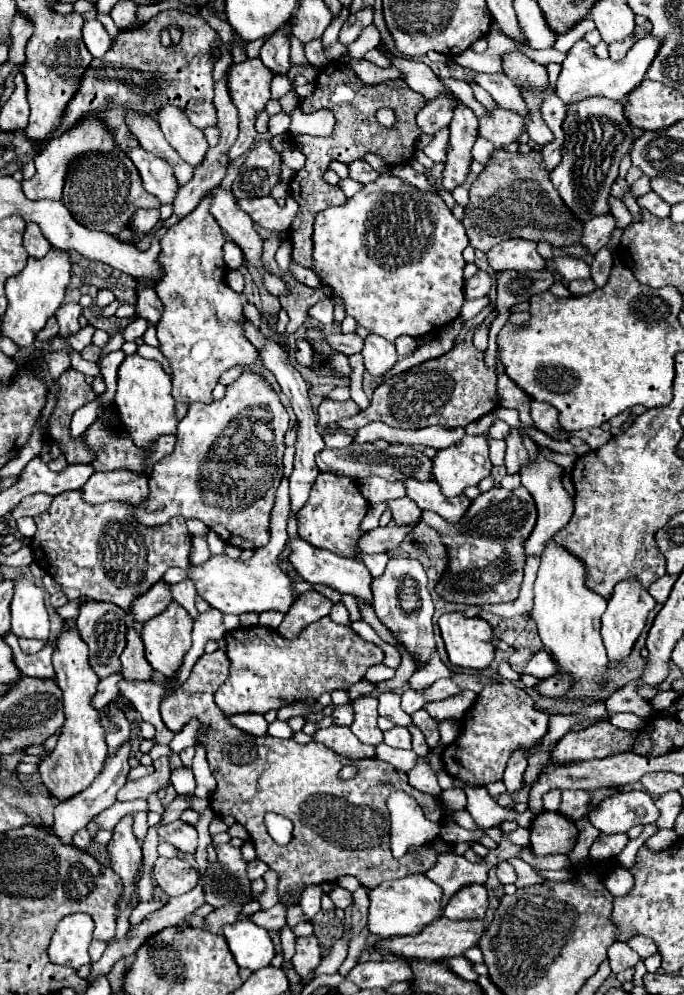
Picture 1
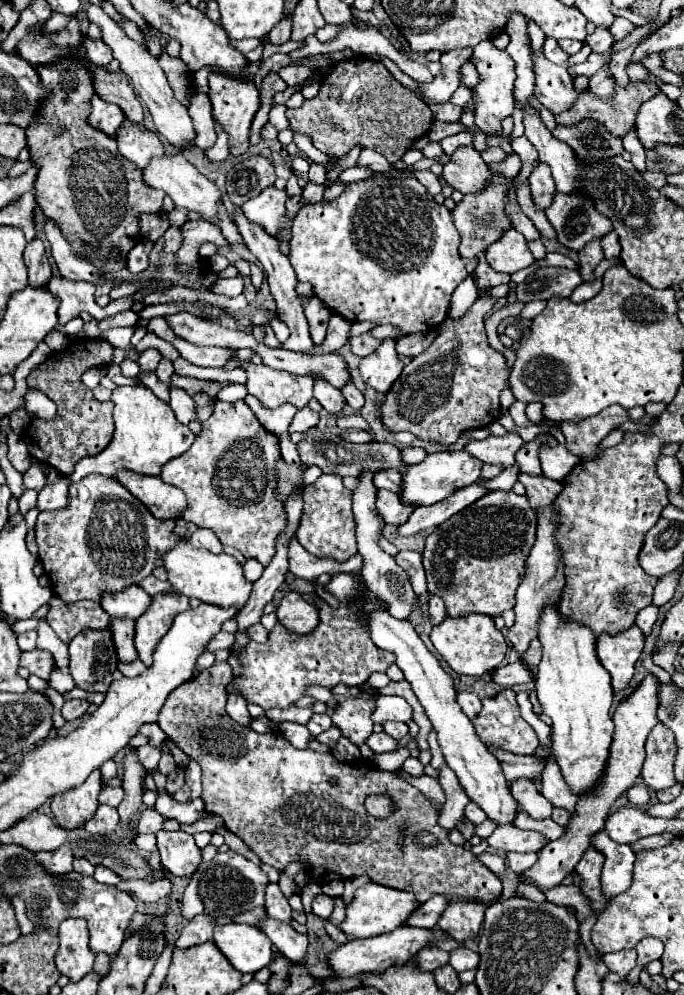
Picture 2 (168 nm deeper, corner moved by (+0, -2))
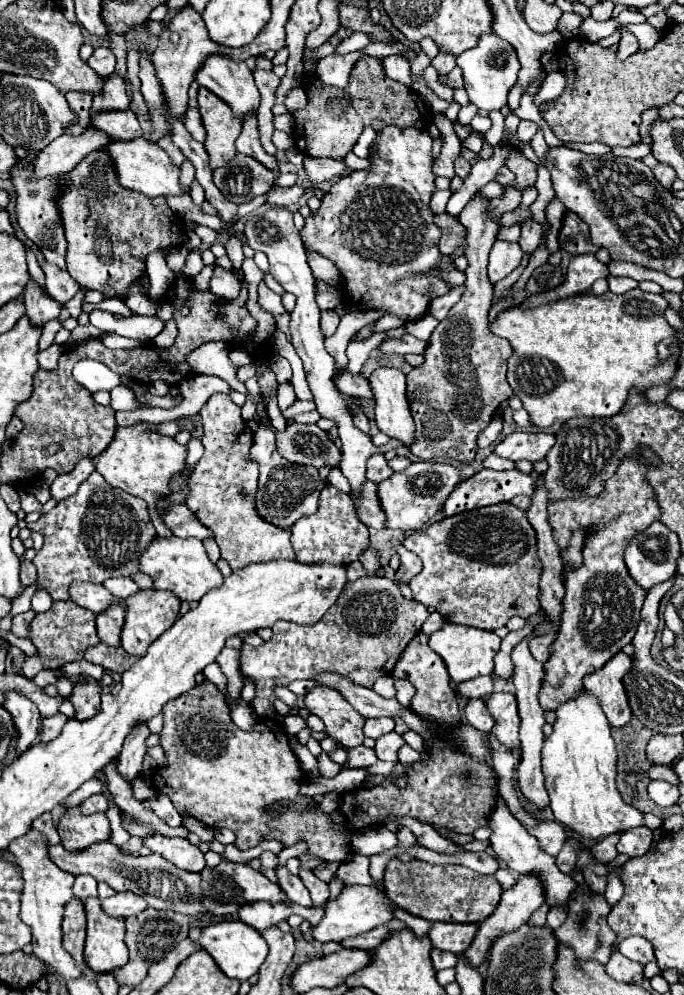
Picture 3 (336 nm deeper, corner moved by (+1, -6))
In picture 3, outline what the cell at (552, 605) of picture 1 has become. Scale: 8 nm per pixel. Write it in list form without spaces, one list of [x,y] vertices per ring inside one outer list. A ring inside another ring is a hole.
[[[581,689],[575,699],[559,703],[559,707],[555,709],[555,717],[557,719],[553,725],[553,733],[543,743],[543,775],[555,819],[587,839],[599,839],[603,835],[641,825],[643,813],[633,805],[627,805],[617,791],[617,749],[613,743],[609,721],[601,709],[601,701],[593,693]]]

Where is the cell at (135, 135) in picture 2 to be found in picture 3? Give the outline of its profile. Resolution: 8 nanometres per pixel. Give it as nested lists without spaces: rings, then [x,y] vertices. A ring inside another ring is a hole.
[[[107,111],[105,115],[93,115],[91,123],[97,129],[103,129],[111,141],[131,141],[143,137],[143,129],[137,121],[137,115],[129,111]]]

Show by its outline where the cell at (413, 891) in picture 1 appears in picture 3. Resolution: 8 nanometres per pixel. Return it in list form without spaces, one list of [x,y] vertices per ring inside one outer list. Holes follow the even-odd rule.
[[[349,885],[343,887],[341,895],[335,901],[327,901],[325,917],[317,927],[313,927],[313,937],[321,943],[327,941],[343,941],[347,937],[357,937],[361,933],[367,933],[379,925],[385,925],[393,919],[395,905],[389,901],[389,897],[375,885]]]

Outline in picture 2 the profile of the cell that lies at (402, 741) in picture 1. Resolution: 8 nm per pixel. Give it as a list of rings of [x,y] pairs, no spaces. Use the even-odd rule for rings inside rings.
[[[372,733],[366,741],[366,745],[374,751],[374,753],[388,753],[394,751],[398,747],[398,741],[394,741],[392,737],[384,735],[384,733]]]

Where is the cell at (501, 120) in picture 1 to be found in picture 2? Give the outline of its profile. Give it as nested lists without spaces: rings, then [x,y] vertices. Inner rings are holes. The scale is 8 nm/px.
[[[486,39],[486,41],[482,41],[480,45],[476,45],[472,49],[470,61],[474,63],[474,67],[476,67],[478,75],[480,75],[480,83],[476,87],[472,87],[474,107],[476,107],[476,125],[482,131],[488,131],[488,133],[502,131],[502,121],[508,115],[512,115],[512,111],[514,111],[514,95],[512,95],[512,89],[514,89],[516,73],[514,73],[512,57],[506,51],[494,47],[494,43],[490,39]]]

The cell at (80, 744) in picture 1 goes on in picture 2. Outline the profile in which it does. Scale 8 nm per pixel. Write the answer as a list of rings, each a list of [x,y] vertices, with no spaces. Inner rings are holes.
[[[92,771],[82,787],[52,797],[52,813],[62,829],[76,829],[90,821],[98,809],[100,771]]]

